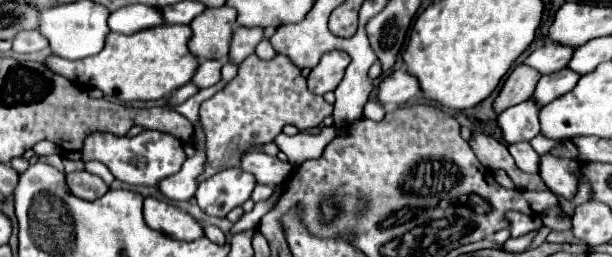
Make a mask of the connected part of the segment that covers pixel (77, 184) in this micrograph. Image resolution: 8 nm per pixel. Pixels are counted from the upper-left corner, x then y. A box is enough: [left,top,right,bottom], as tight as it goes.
[65,172,109,200]

